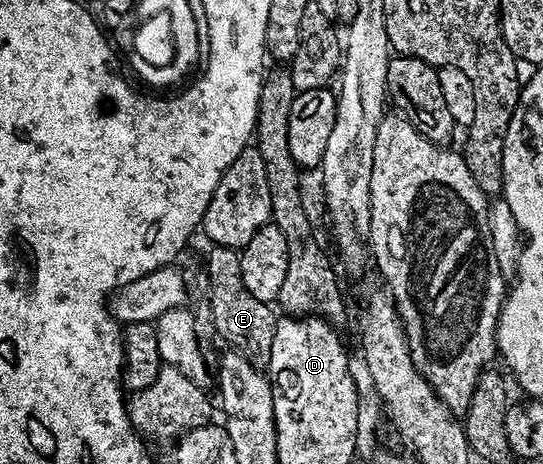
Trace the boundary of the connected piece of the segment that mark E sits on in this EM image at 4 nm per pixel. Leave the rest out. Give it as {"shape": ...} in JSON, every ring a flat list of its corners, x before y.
{"shape":[[208,248,209,256,205,259,205,275,209,278,209,311,213,314,213,327,229,342,228,346,237,351,251,365,262,369,268,368,271,357,271,341,275,341,275,329,278,316,273,315,274,308,270,304,259,301,243,285,243,269,238,248]]}

